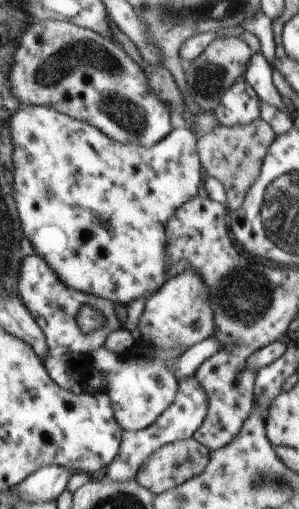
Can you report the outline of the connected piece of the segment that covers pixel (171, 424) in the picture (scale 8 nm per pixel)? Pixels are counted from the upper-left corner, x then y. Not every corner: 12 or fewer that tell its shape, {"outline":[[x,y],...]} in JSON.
{"outline":[[195,376],[178,380],[174,402],[140,431],[124,431],[105,468],[136,481],[148,458],[193,438],[208,411]]}

